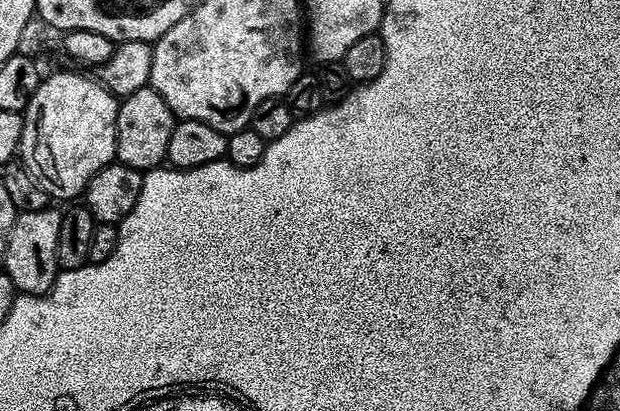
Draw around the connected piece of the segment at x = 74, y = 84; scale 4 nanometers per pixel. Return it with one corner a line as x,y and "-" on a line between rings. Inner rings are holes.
65,70
62,74
42,77
35,96
23,112
23,132
21,133
20,161
35,176
38,184
49,193
50,199
73,198
84,195
85,185
108,162
116,159
115,120
117,119
118,99
101,85
96,77
88,78
88,73
72,74

